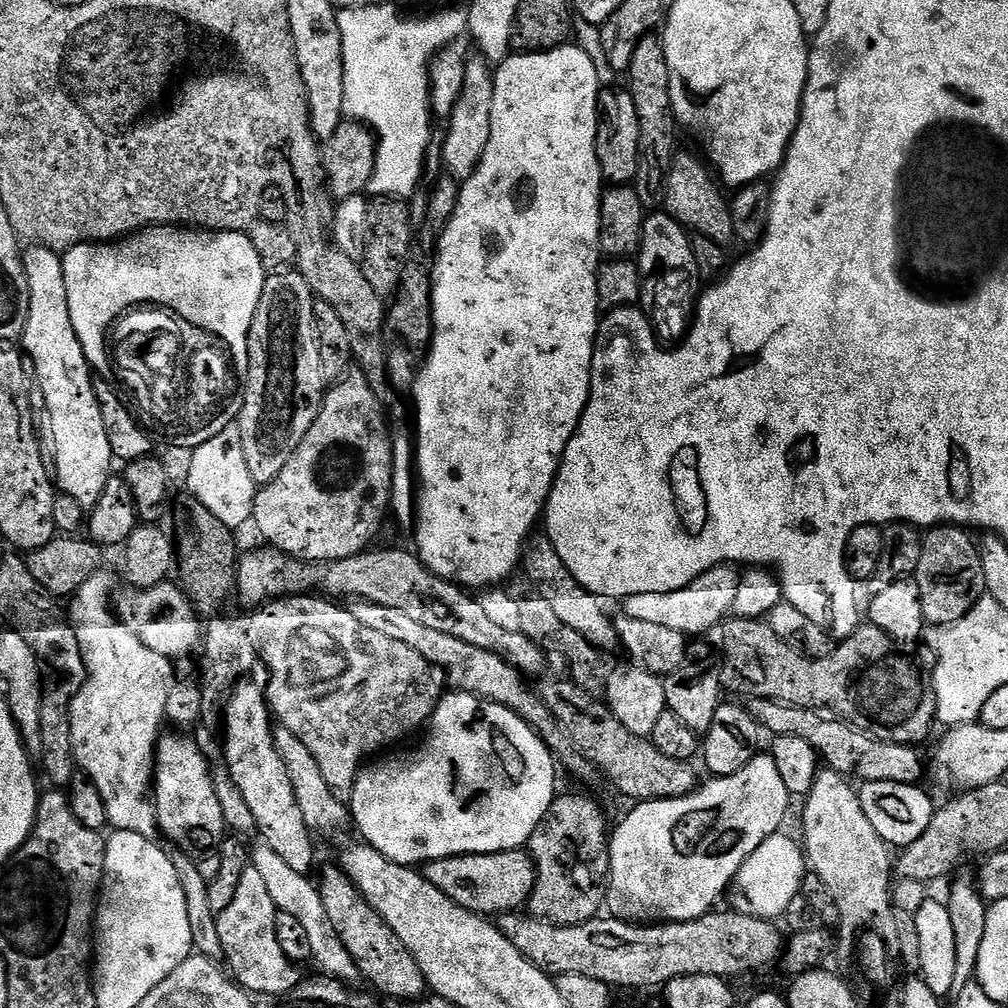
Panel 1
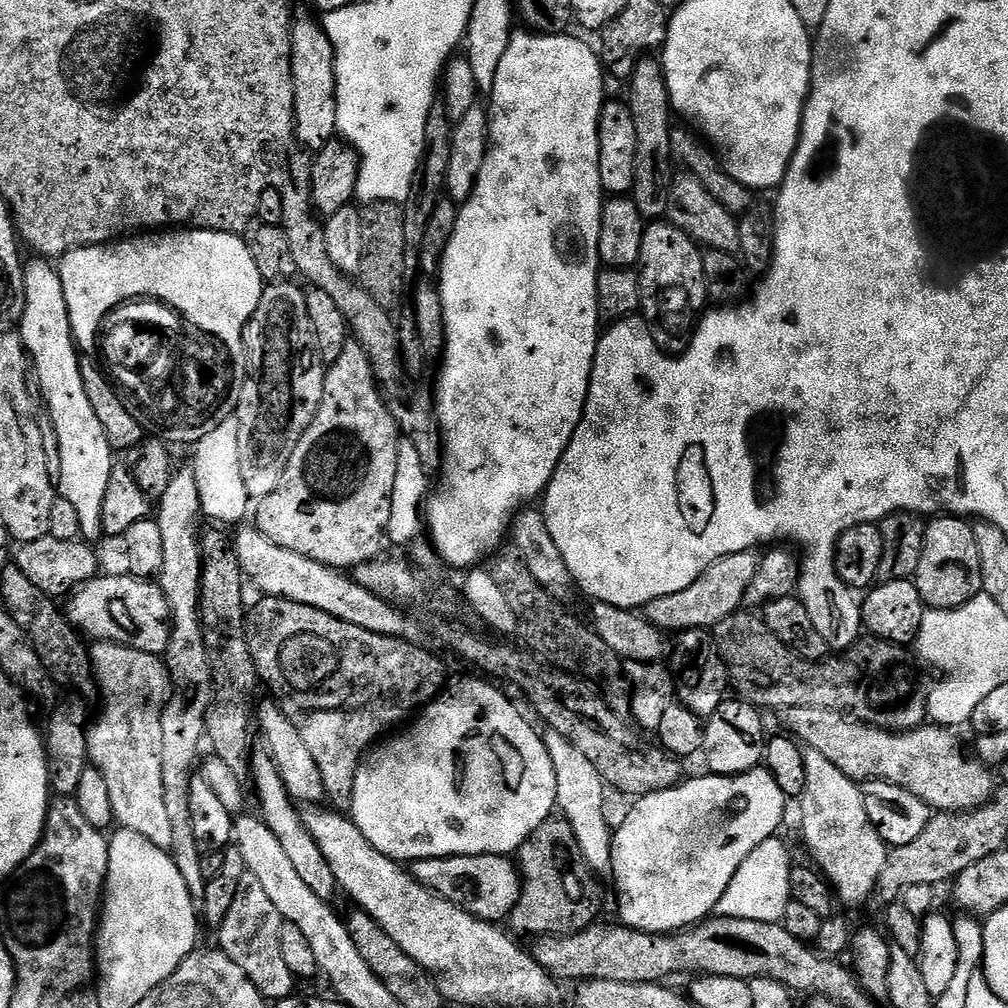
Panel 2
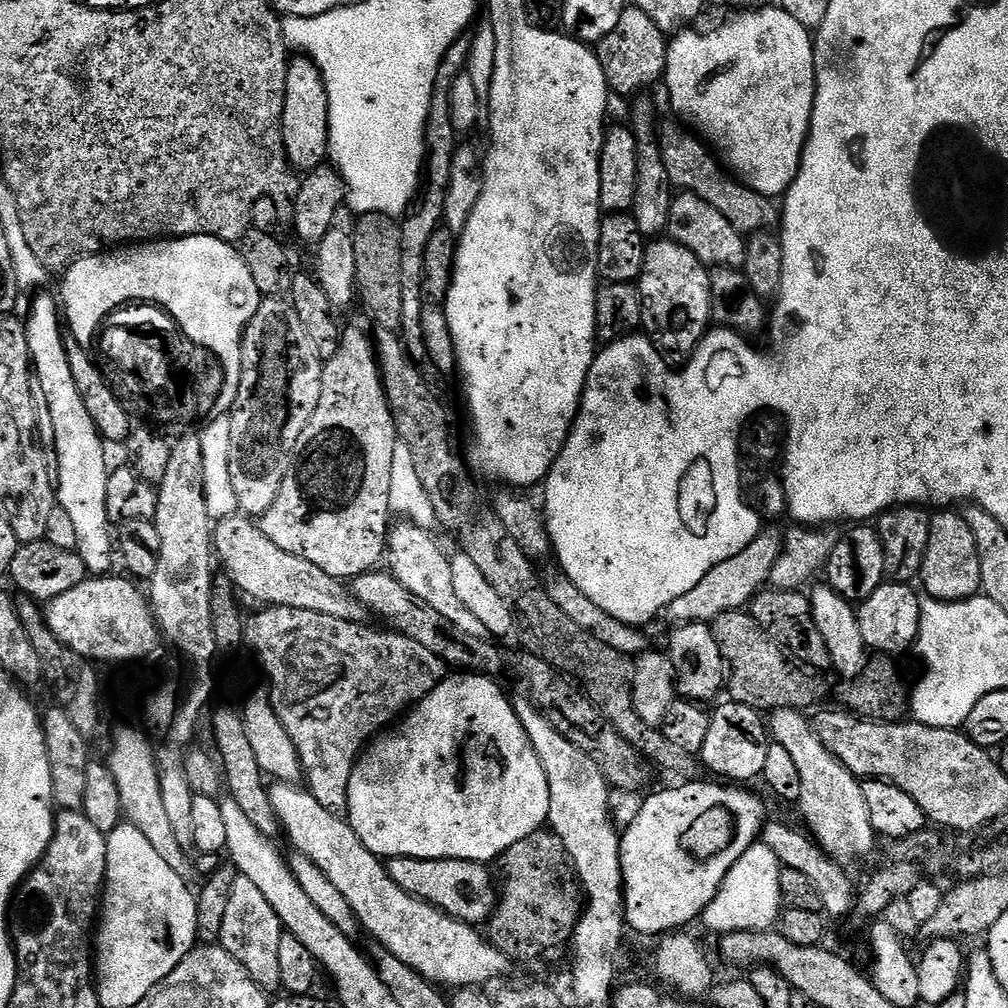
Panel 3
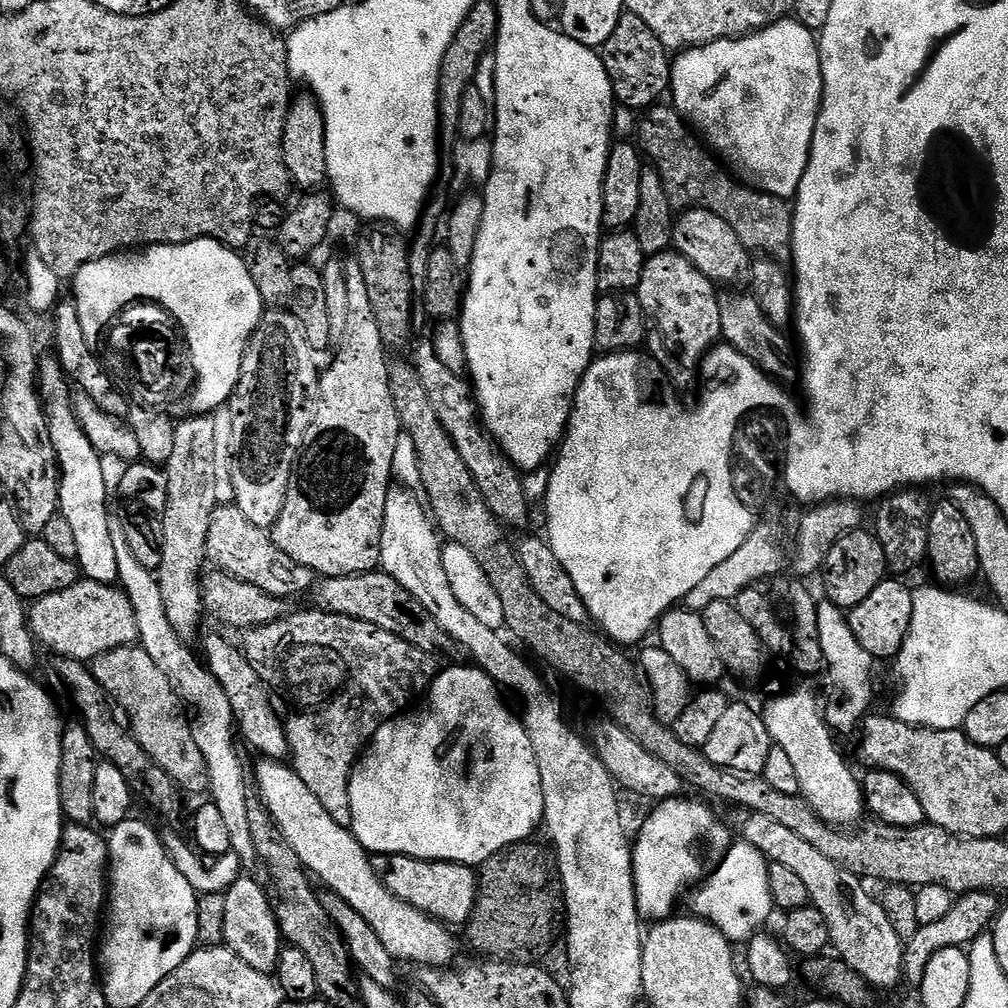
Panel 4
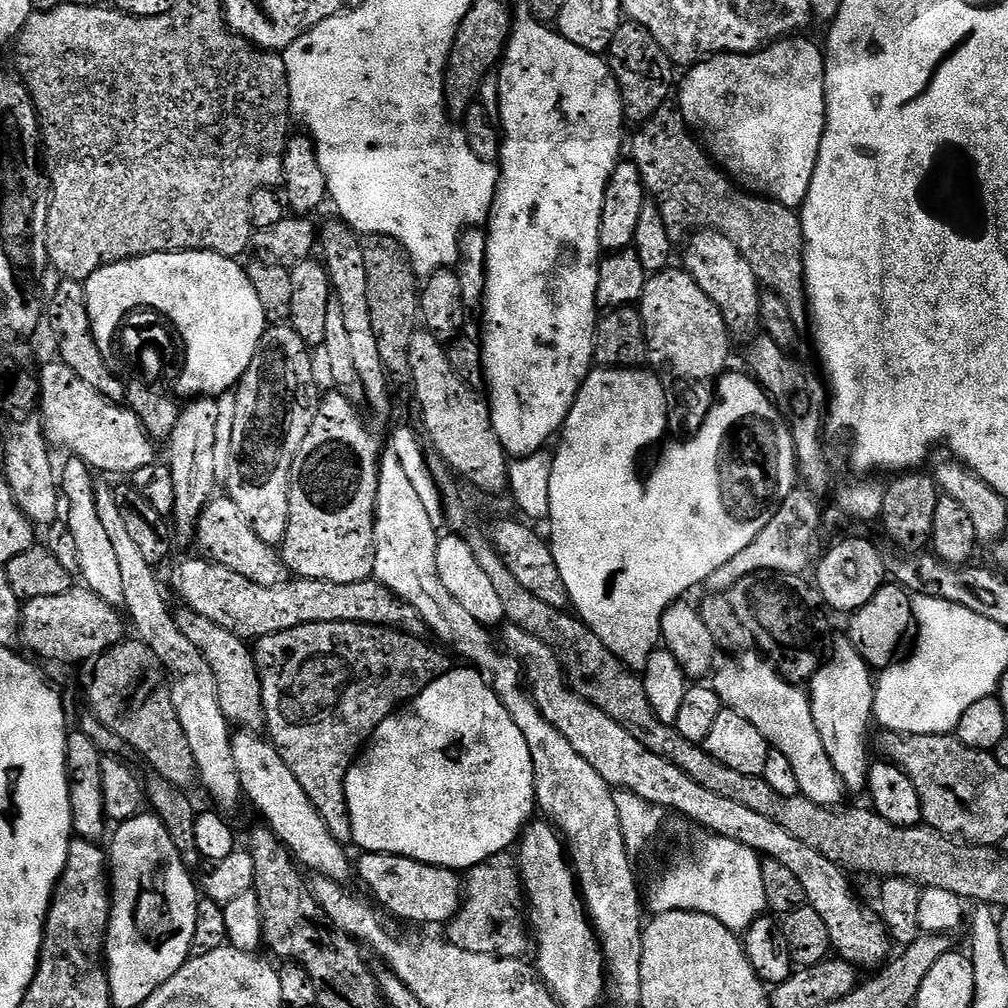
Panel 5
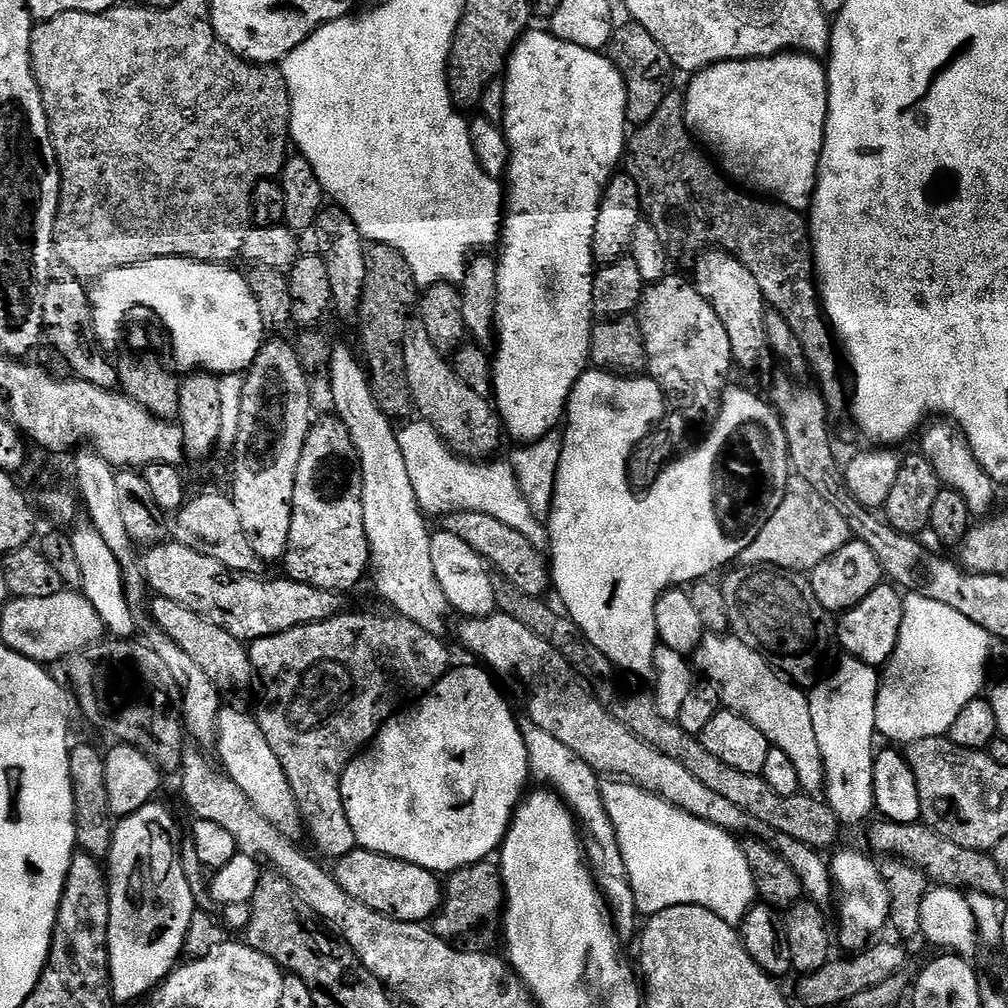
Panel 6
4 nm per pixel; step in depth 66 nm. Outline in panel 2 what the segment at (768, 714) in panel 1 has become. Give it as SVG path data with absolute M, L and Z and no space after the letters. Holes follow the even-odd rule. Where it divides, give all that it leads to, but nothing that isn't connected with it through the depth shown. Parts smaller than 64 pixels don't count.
M794 706L779 713L783 731L804 748L818 750L834 762L846 778L857 782L881 780L898 786L921 800L933 813L973 812L994 796L987 767L975 755L964 753L955 731L944 726L921 726L909 732L888 732L864 724L851 715L818 706Z

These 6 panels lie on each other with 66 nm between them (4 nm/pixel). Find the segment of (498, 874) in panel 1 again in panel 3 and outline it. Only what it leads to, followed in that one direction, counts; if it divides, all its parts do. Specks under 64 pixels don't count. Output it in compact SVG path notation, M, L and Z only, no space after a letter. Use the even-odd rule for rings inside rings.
M397 856L387 861L390 878L412 896L442 909L448 916L473 926L483 925L492 916L498 899L498 884L492 881L483 863L474 860L419 860Z

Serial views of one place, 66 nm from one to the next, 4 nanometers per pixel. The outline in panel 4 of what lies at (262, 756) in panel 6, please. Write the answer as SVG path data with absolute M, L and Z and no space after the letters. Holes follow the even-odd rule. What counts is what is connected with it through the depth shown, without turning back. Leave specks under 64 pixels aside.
M267 758L259 762L261 764L256 768L256 780L260 783L258 795L270 810L274 822L278 822L278 830L282 830L286 842L290 842L294 854L298 854L309 873L315 879L317 876L327 891L345 900L354 910L358 910L358 914L362 914L362 918L366 918L366 922L370 922L370 930L378 934L382 946L390 950L397 962L409 960L412 964L429 968L451 965L457 959L453 929L402 902L402 898L394 898L394 894L382 886L378 874L372 868L369 853L349 829L338 826L338 822L326 814L326 806L314 798L310 786L298 778L295 768Z

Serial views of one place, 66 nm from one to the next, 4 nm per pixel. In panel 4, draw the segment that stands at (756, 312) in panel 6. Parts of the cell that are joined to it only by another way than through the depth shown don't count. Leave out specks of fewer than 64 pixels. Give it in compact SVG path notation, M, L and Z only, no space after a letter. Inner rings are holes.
M689 208L681 211L672 225L672 248L682 253L692 265L702 270L702 274L706 274L706 278L710 278L717 286L735 285L732 284L735 280L743 281L749 275L748 248L742 246L738 234L734 234L734 229L726 222L722 222L722 218L718 218L718 214L710 210Z

